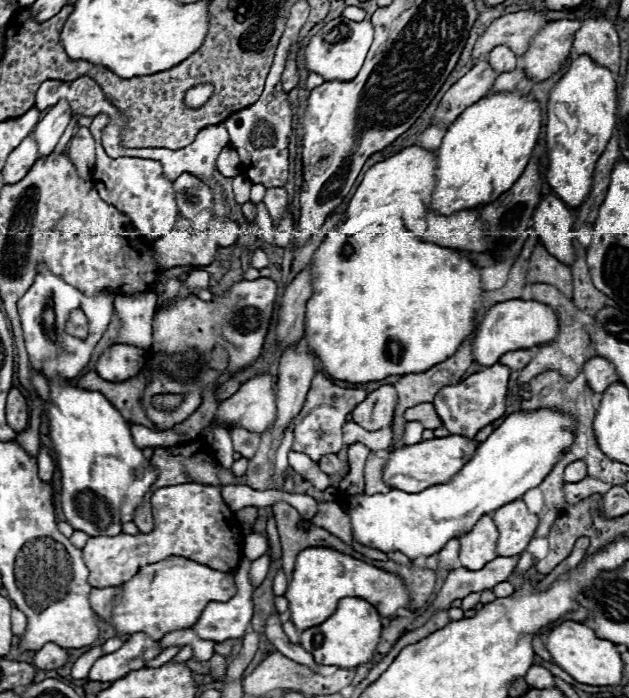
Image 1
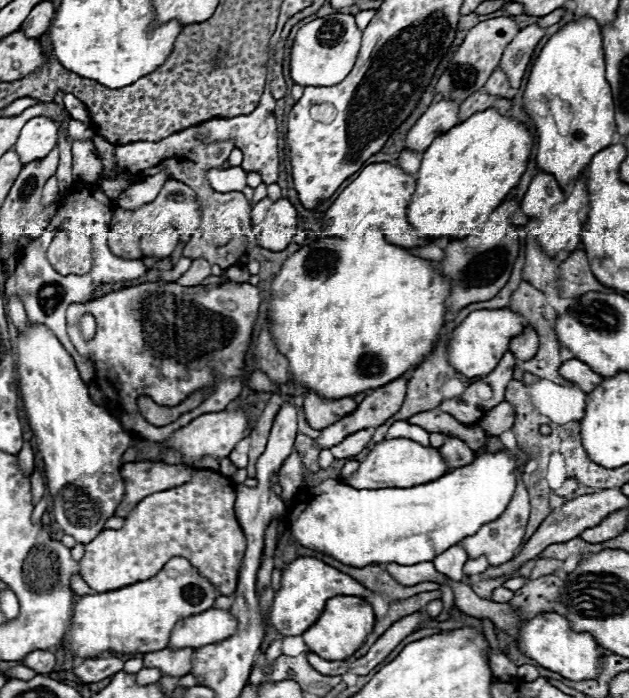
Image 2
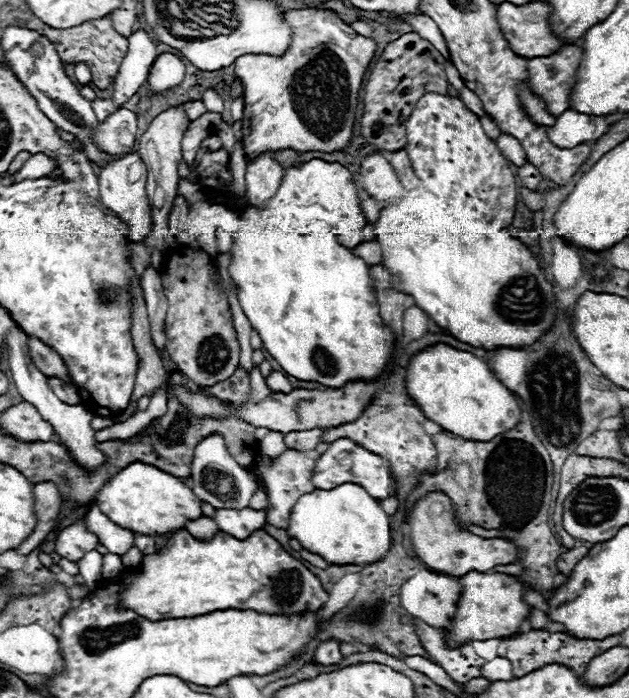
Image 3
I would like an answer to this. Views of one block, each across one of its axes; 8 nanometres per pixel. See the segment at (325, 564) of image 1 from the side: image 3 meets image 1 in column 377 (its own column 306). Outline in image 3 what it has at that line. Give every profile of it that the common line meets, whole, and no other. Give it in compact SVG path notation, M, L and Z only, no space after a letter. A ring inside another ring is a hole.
M180 530L180 532L176 532L176 534L170 536L168 544L166 544L162 550L158 550L158 552L152 554L152 556L146 556L144 562L142 562L142 566L136 568L134 572L136 572L136 578L134 578L134 582L128 586L128 590L124 592L122 604L124 604L126 608L132 608L134 612L150 618L150 620L194 618L194 616L204 616L204 614L210 614L210 612L216 612L216 610L228 610L228 608L256 610L256 612L274 612L274 614L294 614L294 612L302 612L304 608L308 608L308 610L320 610L320 608L324 606L324 602L328 600L328 592L324 590L324 586L322 586L322 582L318 580L318 576L314 576L302 562L298 562L296 558L292 558L292 556L290 556L268 532L264 532L264 530L256 530L256 532L254 532L250 538L246 538L246 540L236 540L234 536L230 536L230 534L226 534L226 532L220 532L220 534L216 534L210 542L200 542L200 540L196 540L188 530Z

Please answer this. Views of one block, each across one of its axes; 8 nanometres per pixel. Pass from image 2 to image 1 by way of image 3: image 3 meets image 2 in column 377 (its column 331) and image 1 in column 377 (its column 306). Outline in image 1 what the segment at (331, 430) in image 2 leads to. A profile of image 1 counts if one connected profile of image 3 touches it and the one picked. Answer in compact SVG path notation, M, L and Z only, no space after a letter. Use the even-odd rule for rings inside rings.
M380 386L378 390L370 392L364 402L360 402L352 412L352 422L362 426L364 430L380 430L390 426L394 418L396 406L396 390L394 386Z

